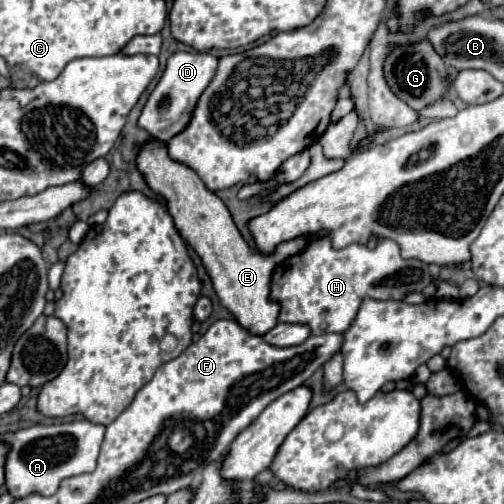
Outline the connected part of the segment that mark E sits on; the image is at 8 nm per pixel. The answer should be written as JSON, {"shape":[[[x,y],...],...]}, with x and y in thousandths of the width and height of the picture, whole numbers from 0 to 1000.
{"shape":[[[310,274],[286,282],[270,310],[270,329],[274,341],[286,349],[286,361],[302,373],[302,381],[325,397],[357,468],[401,512],[440,607],[448,607],[468,627],[468,635],[508,667],[520,667],[540,647],[548,647],[556,611],[548,599],[532,595],[540,540],[556,520],[595,500],[611,480],[611,472],[603,468],[579,480],[563,480],[536,508],[508,504],[504,496],[492,492],[492,484],[476,468],[444,401],[421,377],[409,373],[409,365],[381,333],[341,317],[333,310],[325,282]]]}

